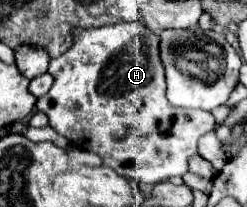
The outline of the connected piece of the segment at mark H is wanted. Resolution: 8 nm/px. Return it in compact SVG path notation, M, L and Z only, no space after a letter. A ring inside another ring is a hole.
M143 22L75 30L71 50L49 62L49 74L55 82L51 90L37 100L37 110L45 112L49 124L59 134L67 136L73 146L99 154L105 166L125 178L155 184L171 176L183 176L187 172L187 160L197 152L197 140L215 126L211 112L181 110L167 102L165 76L159 60L159 36L145 28Z

